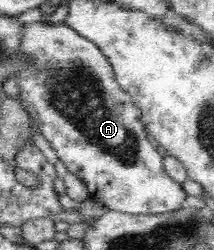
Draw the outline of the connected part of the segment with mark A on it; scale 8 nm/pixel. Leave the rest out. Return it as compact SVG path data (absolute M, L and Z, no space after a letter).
M32 20L29 23L25 23L24 26L26 26L24 32L22 32L24 42L20 44L20 50L33 57L35 66L30 70L26 70L22 74L20 81L17 82L20 88L20 101L27 110L33 126L37 126L42 136L50 142L50 146L56 150L58 158L66 165L68 172L74 172L82 177L82 180L86 181L86 185L88 185L91 196L96 197L98 201L107 205L112 211L137 215L158 215L174 212L178 208L182 208L182 204L187 196L186 191L180 183L176 182L174 178L166 173L162 154L148 140L148 132L146 131L145 124L142 122L140 109L132 102L130 95L118 84L114 69L109 59L102 53L101 48L88 39L88 37L80 35L78 31L70 28L65 23L44 23Z

